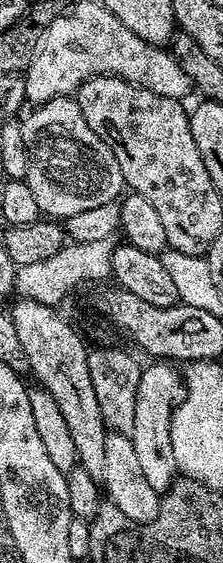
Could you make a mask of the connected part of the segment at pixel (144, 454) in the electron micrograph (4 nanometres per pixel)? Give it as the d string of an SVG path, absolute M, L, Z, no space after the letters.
M150 362L142 369L140 386L136 392L136 418L133 419L133 428L129 432L132 450L136 450L136 458L144 478L148 478L152 490L158 493L166 492L172 486L178 467L176 454L172 454L172 418L174 409L186 395L184 376L181 371L174 369L170 362Z

